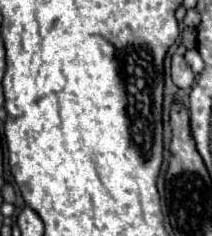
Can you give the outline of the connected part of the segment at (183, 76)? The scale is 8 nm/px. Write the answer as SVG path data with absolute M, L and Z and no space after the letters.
M173 55L171 59L171 75L173 75L173 83L179 87L179 89L189 89L195 81L195 75L191 71L191 67L187 65L187 61L183 59L183 55Z

